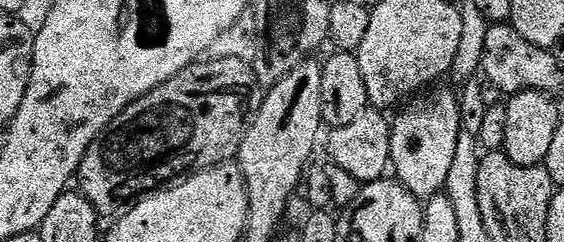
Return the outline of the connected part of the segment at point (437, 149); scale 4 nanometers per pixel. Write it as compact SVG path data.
M455 92L436 93L433 97L417 96L390 125L390 169L395 180L418 199L433 197L448 184L450 163L454 163L456 145L462 139L460 103Z

